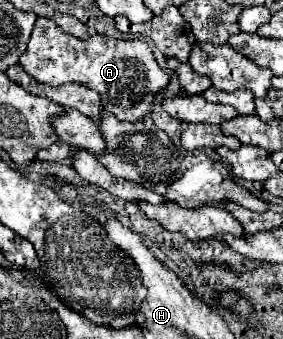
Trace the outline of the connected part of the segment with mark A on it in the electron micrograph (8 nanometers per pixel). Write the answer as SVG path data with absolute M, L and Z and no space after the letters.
M46 17L36 19L28 47L20 57L20 65L36 81L46 83L46 85L62 85L62 83L76 81L76 83L82 83L82 85L94 89L102 97L102 107L106 111L114 113L120 121L138 121L138 119L144 119L146 115L150 115L154 93L164 89L170 81L170 77L158 67L148 43L144 43L140 39L112 39L104 33L94 33L94 35L88 35L88 39L78 39L74 35L60 31L60 27L56 27L56 23L52 23Z

